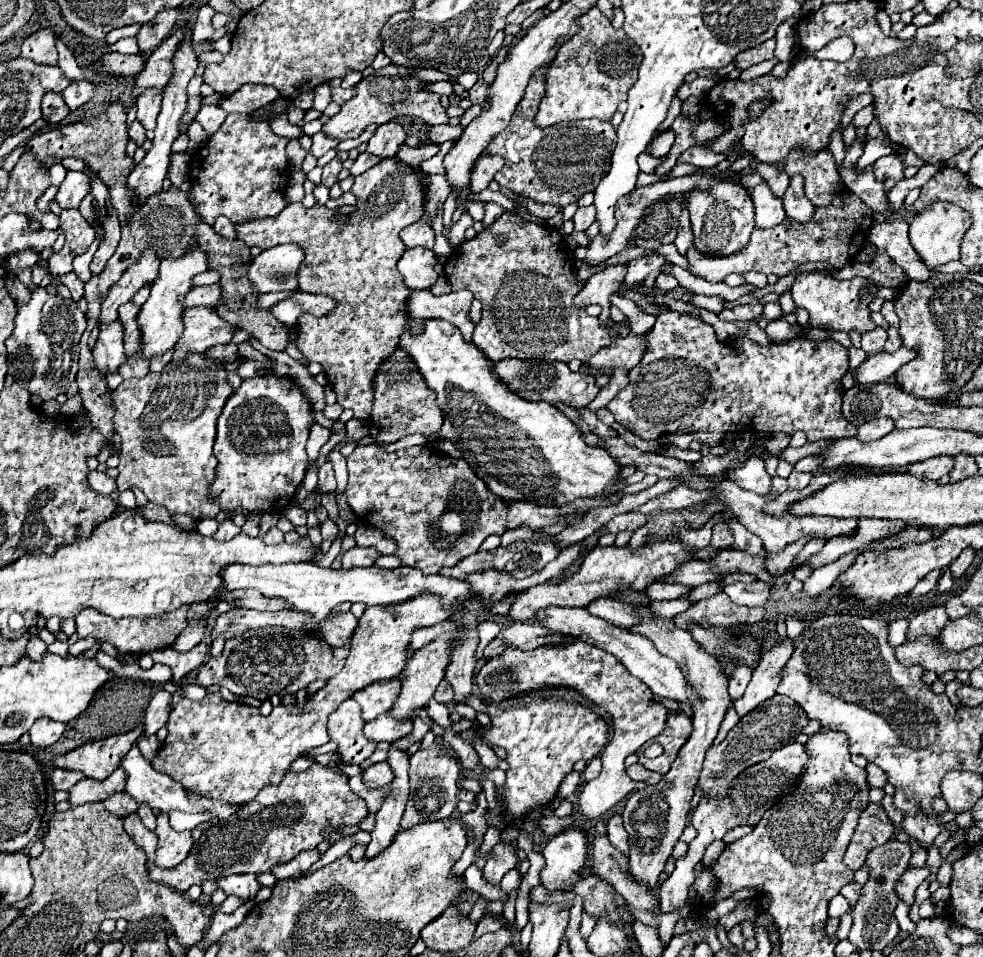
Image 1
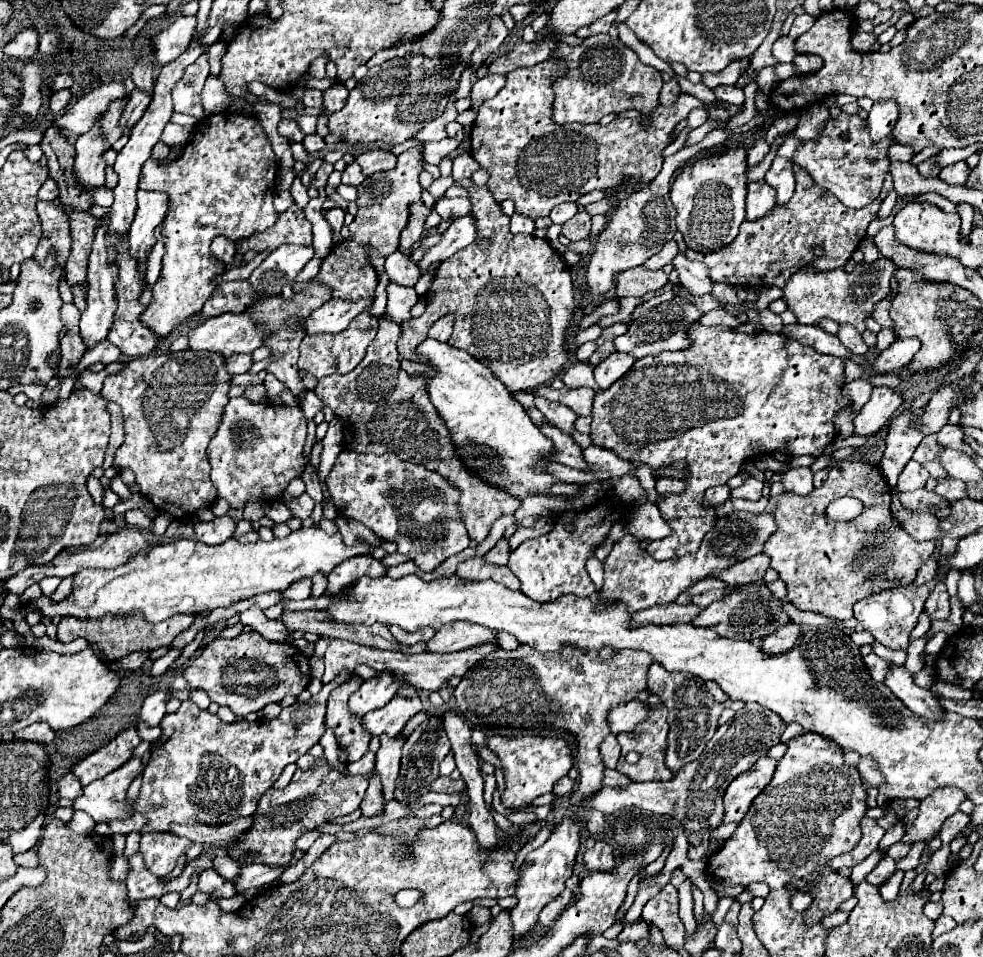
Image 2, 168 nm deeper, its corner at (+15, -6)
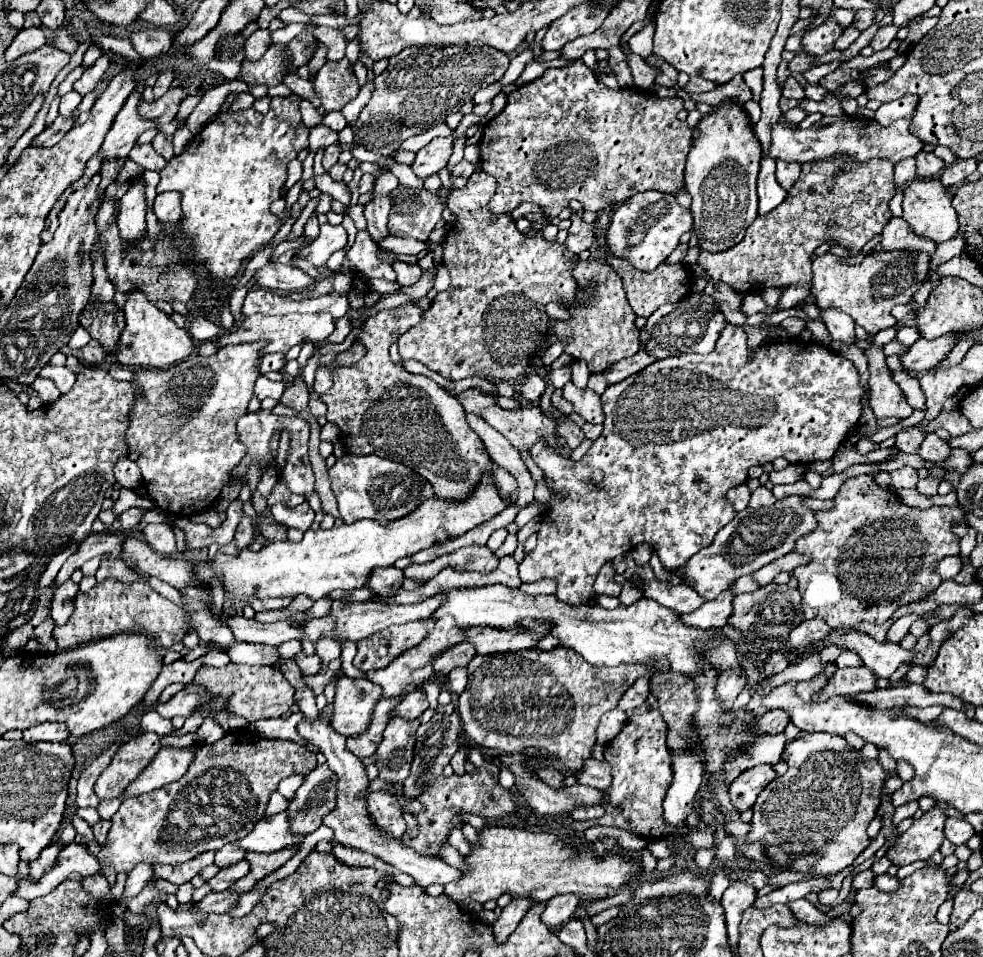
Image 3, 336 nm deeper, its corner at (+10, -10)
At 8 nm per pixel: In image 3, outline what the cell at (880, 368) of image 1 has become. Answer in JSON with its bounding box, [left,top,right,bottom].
[900,334,960,370]

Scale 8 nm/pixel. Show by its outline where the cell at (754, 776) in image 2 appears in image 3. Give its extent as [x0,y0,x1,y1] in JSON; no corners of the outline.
[730,764,776,812]

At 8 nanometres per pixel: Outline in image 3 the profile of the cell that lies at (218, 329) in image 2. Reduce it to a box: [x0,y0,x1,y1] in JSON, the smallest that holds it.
[216,312,336,354]

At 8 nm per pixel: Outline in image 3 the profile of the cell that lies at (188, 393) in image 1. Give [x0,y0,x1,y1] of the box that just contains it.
[126,342,262,516]

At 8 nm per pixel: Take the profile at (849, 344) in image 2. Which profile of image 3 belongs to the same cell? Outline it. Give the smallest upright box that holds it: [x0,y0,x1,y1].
[820,310,856,344]

